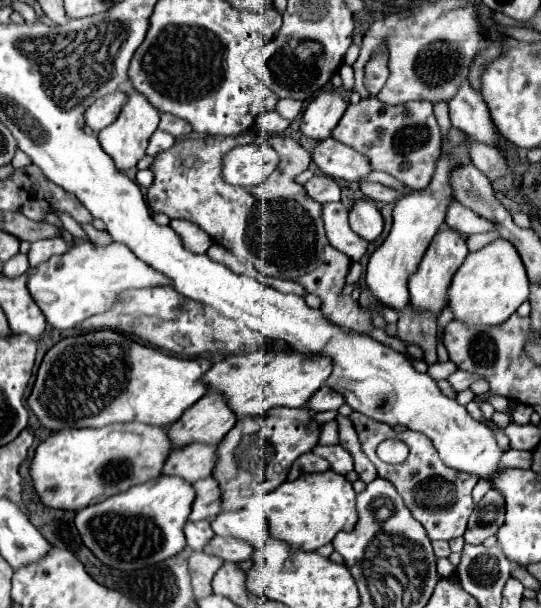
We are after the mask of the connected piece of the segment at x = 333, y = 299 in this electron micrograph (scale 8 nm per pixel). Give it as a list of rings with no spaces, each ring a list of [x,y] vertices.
[[[256,128],[246,130],[246,144],[256,142],[262,146],[270,146],[278,152],[280,162],[276,170],[264,180],[264,184],[258,186],[232,186],[224,182],[222,178],[222,158],[232,148],[240,146],[240,138],[226,138],[226,136],[206,136],[206,138],[188,138],[176,142],[170,150],[164,150],[156,156],[152,164],[154,182],[146,192],[148,206],[154,214],[166,214],[168,218],[184,218],[194,224],[198,224],[204,232],[210,234],[210,238],[228,248],[232,254],[236,254],[242,262],[252,262],[256,270],[264,276],[274,278],[288,278],[306,288],[306,292],[312,292],[322,298],[322,312],[330,316],[330,320],[338,326],[350,328],[354,332],[372,332],[374,324],[370,320],[370,314],[360,308],[360,304],[354,298],[344,298],[342,288],[346,284],[346,274],[350,270],[348,256],[344,256],[340,250],[332,248],[326,238],[324,222],[322,222],[322,204],[316,204],[306,192],[304,186],[296,184],[296,176],[304,172],[310,164],[310,152],[306,152],[298,142],[290,140],[288,136],[260,136]]]

